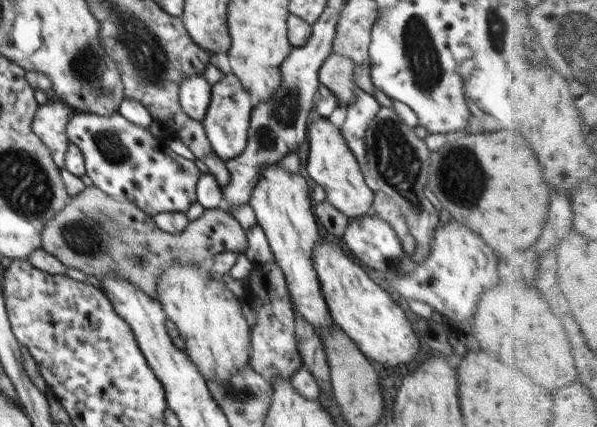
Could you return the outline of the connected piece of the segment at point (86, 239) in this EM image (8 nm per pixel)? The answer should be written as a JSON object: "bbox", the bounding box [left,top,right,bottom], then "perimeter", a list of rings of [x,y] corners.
{"bbox":[41,186,248,299],"perimeter":[[[95,186],[85,187],[84,191],[78,193],[78,196],[70,197],[67,204],[50,221],[46,222],[41,238],[41,248],[58,258],[65,266],[74,267],[96,278],[105,277],[107,273],[119,275],[123,279],[129,279],[131,283],[139,287],[140,291],[154,299],[159,297],[157,279],[163,274],[163,269],[175,263],[175,259],[181,259],[183,263],[199,265],[204,259],[213,259],[224,251],[233,251],[242,256],[248,247],[246,229],[221,207],[205,208],[202,216],[191,221],[181,232],[168,233],[154,223],[153,216],[136,207],[131,201],[117,200]]]}

